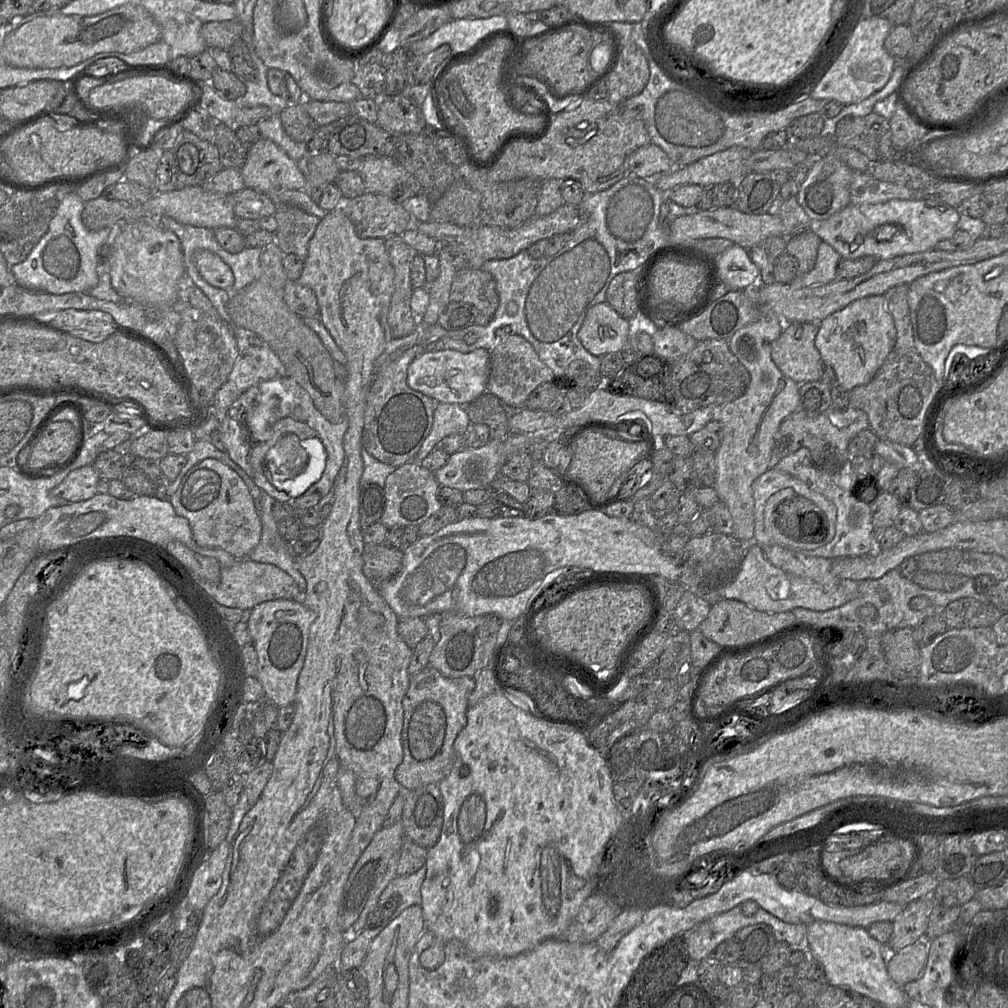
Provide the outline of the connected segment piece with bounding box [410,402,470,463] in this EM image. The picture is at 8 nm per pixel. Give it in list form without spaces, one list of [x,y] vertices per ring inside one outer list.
[[[437,403],[431,430],[423,441],[415,458],[410,462],[421,462],[435,445],[451,434],[466,435],[470,421],[465,406],[453,403]]]

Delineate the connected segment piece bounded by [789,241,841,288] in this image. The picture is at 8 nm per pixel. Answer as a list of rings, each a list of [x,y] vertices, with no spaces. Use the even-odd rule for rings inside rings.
[[[821,242],[817,251],[815,265],[806,274],[798,274],[789,284],[792,288],[824,285],[837,278],[837,266],[841,256],[826,242]]]

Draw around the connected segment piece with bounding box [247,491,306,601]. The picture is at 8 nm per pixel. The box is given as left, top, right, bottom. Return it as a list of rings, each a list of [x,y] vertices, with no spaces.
[[[261,491],[258,500],[258,514],[261,521],[261,539],[247,558],[254,562],[269,563],[289,574],[296,582],[301,601],[306,589],[306,581],[295,565],[295,555],[291,551],[291,543],[285,541],[278,532],[277,521],[272,516],[274,498]]]

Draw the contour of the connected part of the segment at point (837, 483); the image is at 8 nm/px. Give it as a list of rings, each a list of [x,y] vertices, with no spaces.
[[[802,447],[796,452],[782,458],[775,467],[769,468],[760,475],[752,484],[755,501],[754,506],[754,540],[761,547],[774,545],[772,537],[766,533],[764,524],[764,509],[767,500],[774,493],[791,487],[797,495],[809,498],[809,496],[825,496],[831,500],[837,508],[836,530],[833,539],[826,545],[813,550],[807,550],[806,555],[837,559],[841,557],[865,556],[873,553],[874,526],[871,520],[871,487],[865,492],[860,492],[857,487],[858,475],[852,468],[851,460],[847,461],[838,473],[828,473],[819,468],[812,459],[809,449]]]

